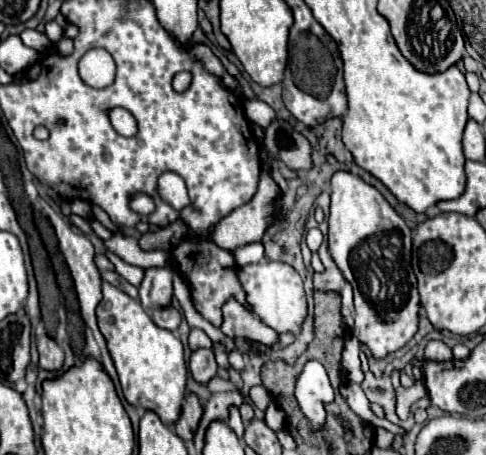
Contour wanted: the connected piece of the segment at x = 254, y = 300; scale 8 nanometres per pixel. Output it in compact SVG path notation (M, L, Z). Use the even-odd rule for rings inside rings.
M271 260L241 266L239 280L243 284L243 290L247 292L247 302L251 304L253 314L257 314L267 326L271 326L279 334L301 332L301 326L307 318L307 298L303 290L303 280L293 266L283 262L271 262Z

